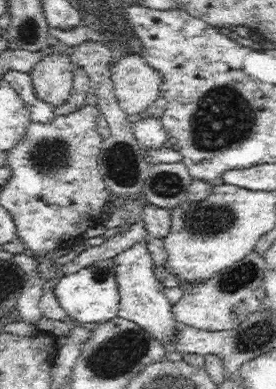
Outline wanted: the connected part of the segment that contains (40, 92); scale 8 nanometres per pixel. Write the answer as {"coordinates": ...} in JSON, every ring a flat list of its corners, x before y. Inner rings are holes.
{"coordinates":[[67,53,45,55,29,74,36,96,45,103,57,107,63,105,73,87,74,66]]}

